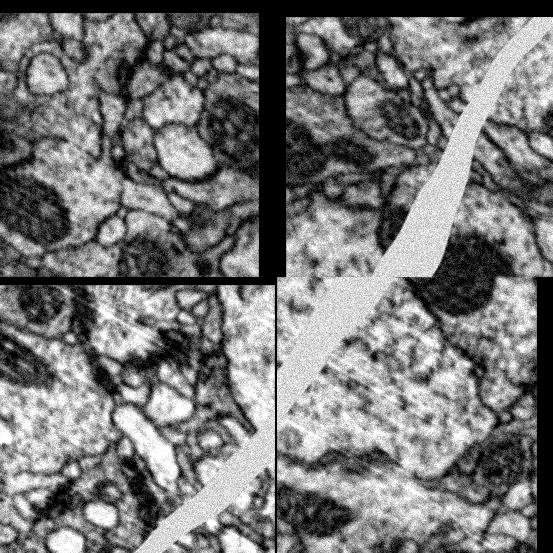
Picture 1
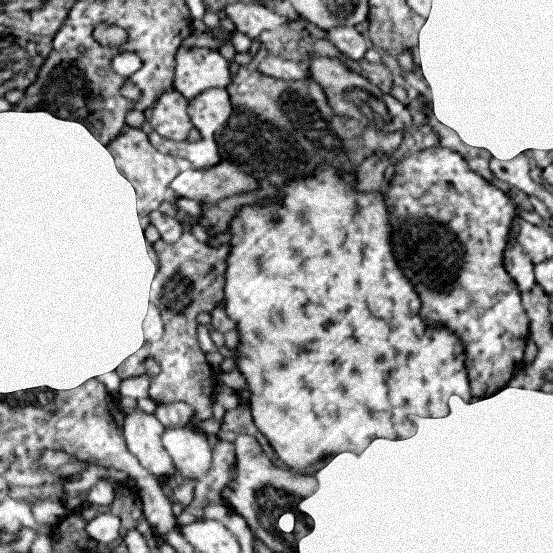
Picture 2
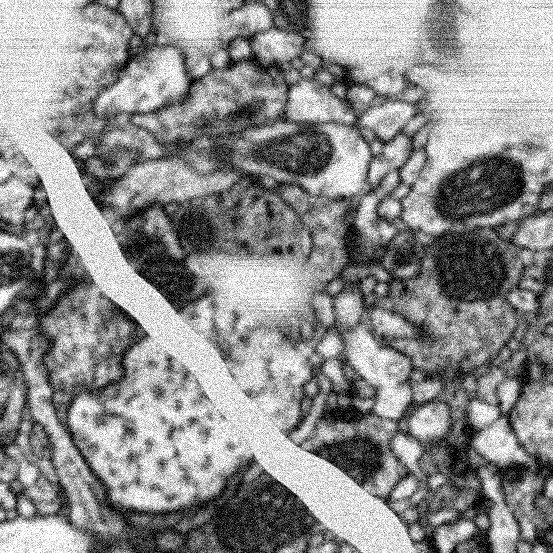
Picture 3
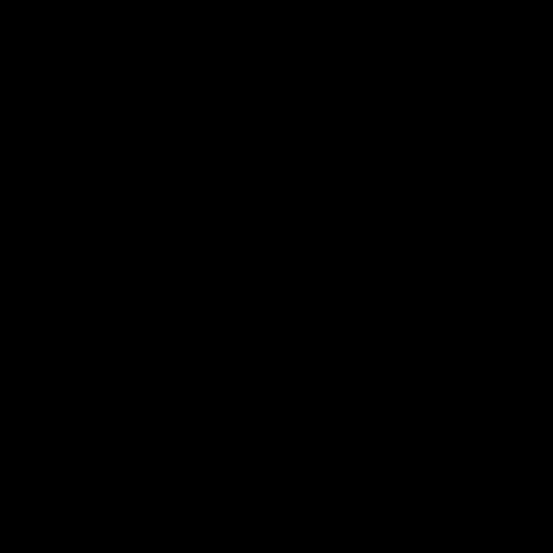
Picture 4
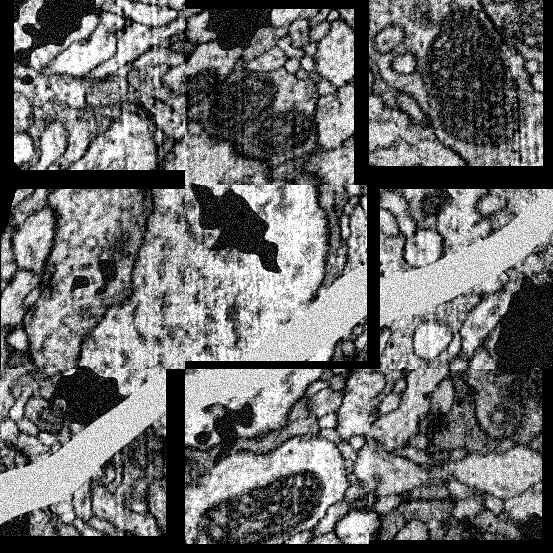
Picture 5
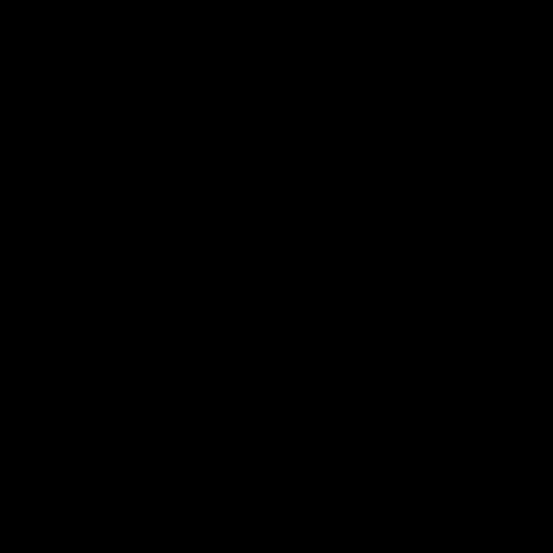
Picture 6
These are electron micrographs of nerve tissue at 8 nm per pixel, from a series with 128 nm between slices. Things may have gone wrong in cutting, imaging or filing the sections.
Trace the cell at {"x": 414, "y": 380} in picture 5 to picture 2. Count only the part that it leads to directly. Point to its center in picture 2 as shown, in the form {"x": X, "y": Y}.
{"x": 143, "y": 432}

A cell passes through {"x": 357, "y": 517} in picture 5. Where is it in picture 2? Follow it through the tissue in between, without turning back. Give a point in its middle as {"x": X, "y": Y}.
{"x": 209, "y": 538}

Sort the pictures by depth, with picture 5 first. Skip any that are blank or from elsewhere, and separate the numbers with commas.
5, 2, 1, 3

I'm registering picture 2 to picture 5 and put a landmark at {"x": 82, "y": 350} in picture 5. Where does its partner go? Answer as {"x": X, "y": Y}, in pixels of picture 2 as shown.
{"x": 465, "y": 359}

